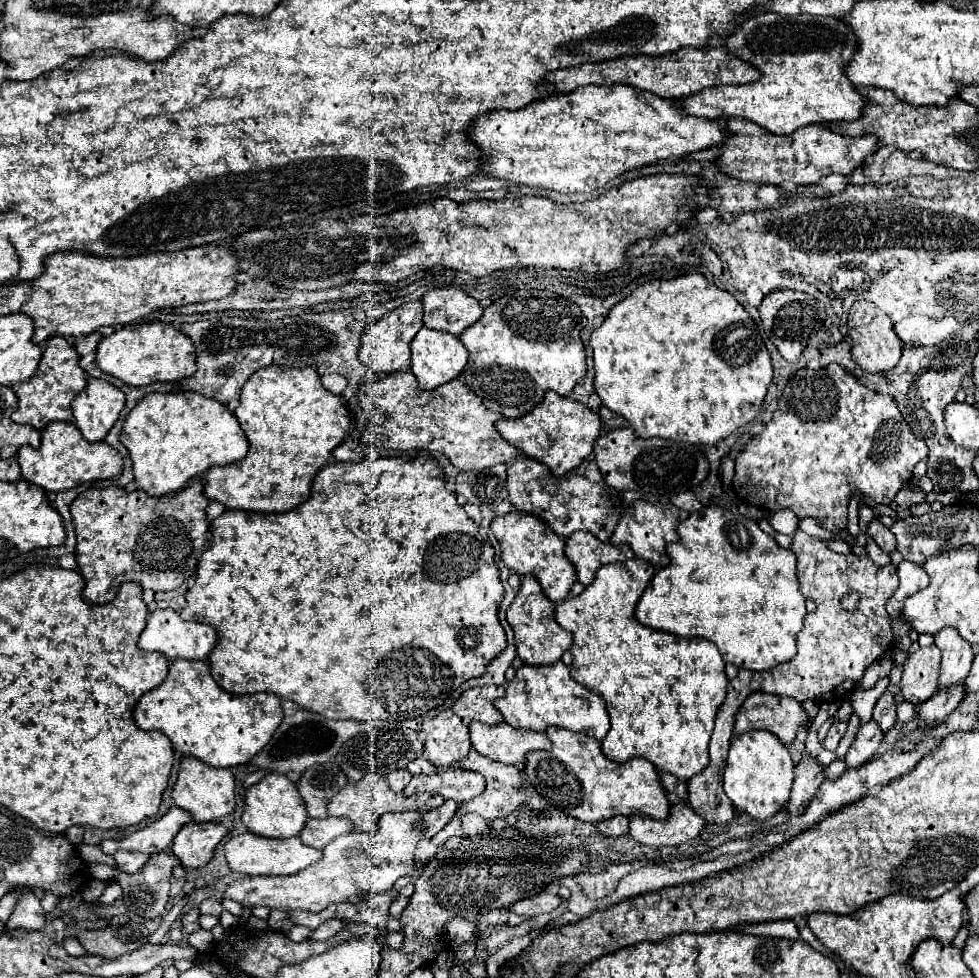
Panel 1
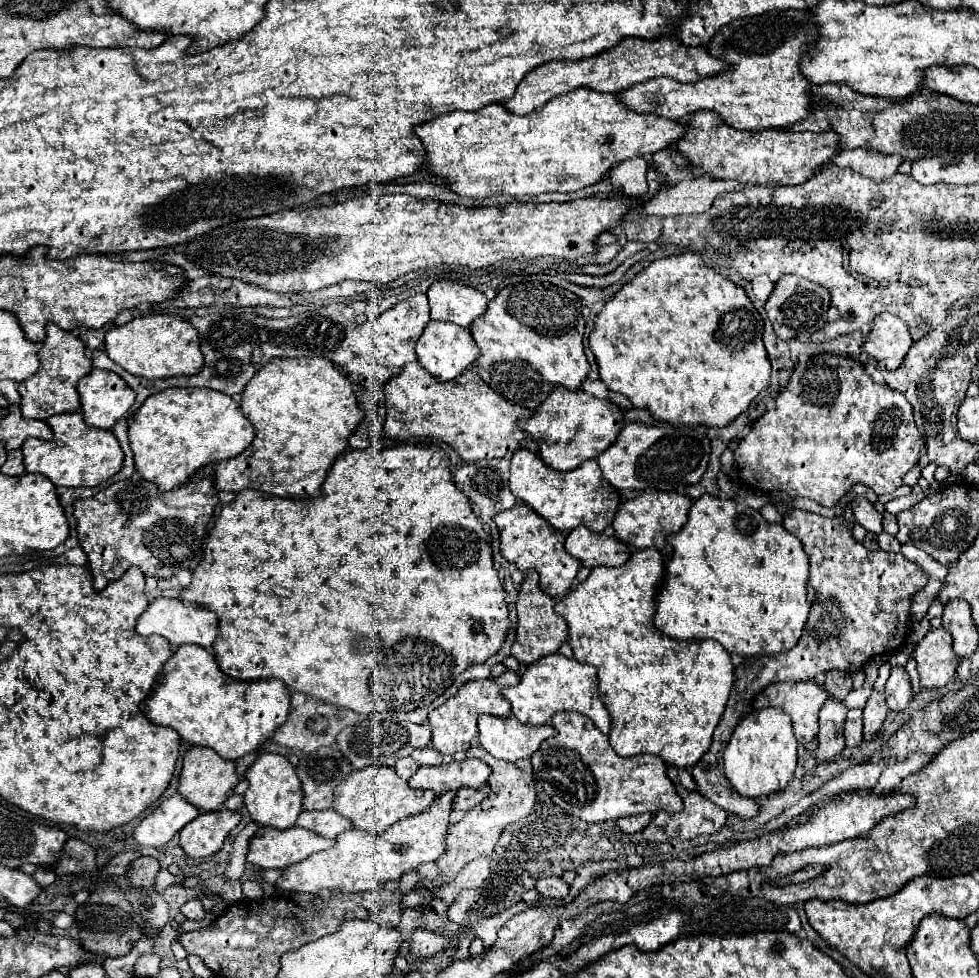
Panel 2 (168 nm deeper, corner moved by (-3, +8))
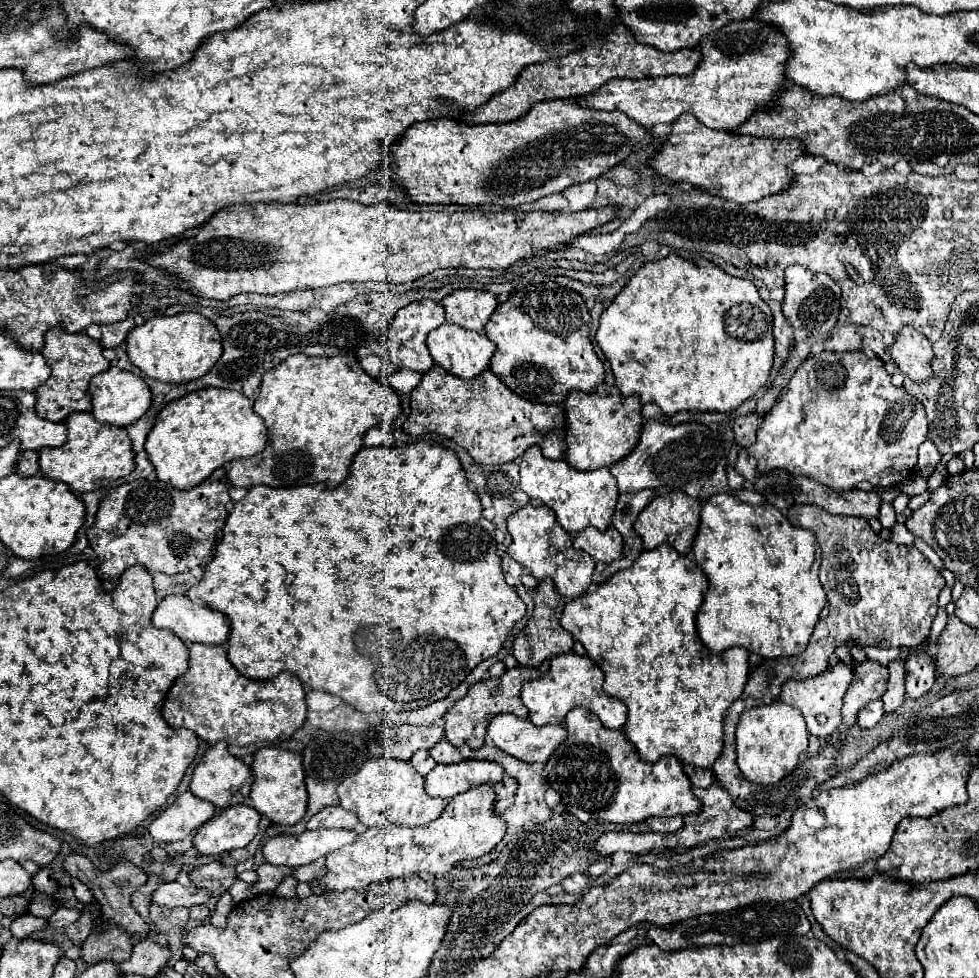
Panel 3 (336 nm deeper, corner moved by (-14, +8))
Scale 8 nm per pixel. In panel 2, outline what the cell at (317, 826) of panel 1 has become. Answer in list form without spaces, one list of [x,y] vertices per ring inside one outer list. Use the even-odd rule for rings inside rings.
[[[326,809],[326,811],[302,811],[298,817],[300,827],[306,827],[322,837],[334,839],[336,835],[352,829],[352,821],[344,815],[340,815],[334,809]]]

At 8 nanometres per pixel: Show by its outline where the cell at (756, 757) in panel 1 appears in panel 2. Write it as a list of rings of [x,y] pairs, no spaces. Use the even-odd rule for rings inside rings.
[[[774,707],[752,711],[734,729],[724,749],[726,777],[732,783],[732,787],[748,799],[760,799],[776,791],[782,791],[794,779],[796,747],[798,741],[794,739],[792,723],[788,715],[784,715],[784,711]]]

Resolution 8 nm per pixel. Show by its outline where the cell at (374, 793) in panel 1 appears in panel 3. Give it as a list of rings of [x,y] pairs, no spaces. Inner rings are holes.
[[[393,757],[369,759],[355,775],[339,783],[337,793],[341,805],[347,811],[353,811],[359,817],[359,821],[367,827],[379,827],[385,823],[399,823],[407,827],[427,825],[435,821],[447,805],[447,801],[433,799],[425,793],[423,777],[411,767],[411,763]]]

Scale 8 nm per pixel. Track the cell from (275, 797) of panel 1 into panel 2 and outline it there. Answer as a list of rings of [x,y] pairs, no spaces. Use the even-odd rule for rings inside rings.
[[[264,753],[260,755],[254,765],[246,771],[246,779],[250,783],[248,791],[244,793],[244,805],[252,817],[252,821],[264,825],[264,827],[276,827],[276,829],[290,829],[296,825],[296,819],[302,811],[304,793],[300,787],[300,779],[290,765],[290,761],[284,755],[276,753]]]

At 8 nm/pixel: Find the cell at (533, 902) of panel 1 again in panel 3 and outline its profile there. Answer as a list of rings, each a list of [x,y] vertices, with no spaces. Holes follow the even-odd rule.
[[[577,873],[577,875],[567,877],[567,879],[563,881],[565,891],[571,893],[571,895],[579,895],[579,893],[583,893],[583,891],[589,887],[589,883],[591,883],[591,877],[589,877],[587,873]]]

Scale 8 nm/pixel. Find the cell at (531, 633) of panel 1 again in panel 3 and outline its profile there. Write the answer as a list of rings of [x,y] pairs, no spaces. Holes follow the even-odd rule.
[[[543,579],[537,585],[537,589],[533,591],[533,599],[535,599],[533,617],[529,619],[527,627],[513,641],[513,657],[517,659],[517,663],[521,667],[539,667],[547,657],[555,657],[559,653],[569,653],[573,649],[571,633],[567,633],[559,623],[563,607],[565,607],[565,599],[555,591],[551,579]]]

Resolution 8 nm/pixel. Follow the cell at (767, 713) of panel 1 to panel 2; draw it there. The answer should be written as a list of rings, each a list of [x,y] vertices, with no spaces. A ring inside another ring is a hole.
[[[772,683],[754,697],[754,707],[778,707],[792,717],[792,727],[798,743],[810,743],[818,731],[818,711],[828,693],[824,687],[806,683]]]

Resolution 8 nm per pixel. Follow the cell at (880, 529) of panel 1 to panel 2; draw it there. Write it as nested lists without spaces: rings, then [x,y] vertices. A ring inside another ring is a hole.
[[[856,497],[852,501],[852,511],[856,521],[870,533],[882,533],[882,515],[874,509],[874,505],[866,497]]]

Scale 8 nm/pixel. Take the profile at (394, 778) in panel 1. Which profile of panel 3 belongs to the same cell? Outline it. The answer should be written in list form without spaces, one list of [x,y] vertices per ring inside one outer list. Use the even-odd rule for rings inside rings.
[[[417,751],[413,757],[411,757],[411,765],[417,769],[419,775],[427,775],[437,763],[433,761],[433,757],[429,755],[429,751]]]

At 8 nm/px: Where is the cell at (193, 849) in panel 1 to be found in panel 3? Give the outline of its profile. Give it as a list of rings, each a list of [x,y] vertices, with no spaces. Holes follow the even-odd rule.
[[[241,803],[227,807],[197,829],[193,845],[201,855],[217,855],[247,847],[259,833],[259,821],[261,815],[251,805]]]

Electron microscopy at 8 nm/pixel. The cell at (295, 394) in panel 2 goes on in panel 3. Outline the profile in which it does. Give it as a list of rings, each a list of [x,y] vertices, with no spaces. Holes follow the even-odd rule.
[[[293,355],[263,375],[253,409],[269,429],[267,447],[253,457],[231,461],[227,471],[231,485],[299,487],[327,483],[337,487],[349,475],[349,465],[363,447],[363,435],[377,423],[393,421],[401,413],[401,399],[391,385],[367,375],[355,355]]]

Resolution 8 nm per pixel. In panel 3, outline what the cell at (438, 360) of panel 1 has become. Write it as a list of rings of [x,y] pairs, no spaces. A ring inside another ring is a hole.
[[[445,323],[443,327],[437,327],[435,331],[431,331],[427,337],[427,347],[429,347],[429,353],[435,361],[435,365],[441,365],[445,371],[449,371],[451,375],[457,375],[461,379],[471,379],[471,377],[479,375],[483,369],[487,369],[489,361],[495,353],[495,343],[483,331],[475,333],[475,331],[455,327],[451,323]]]

